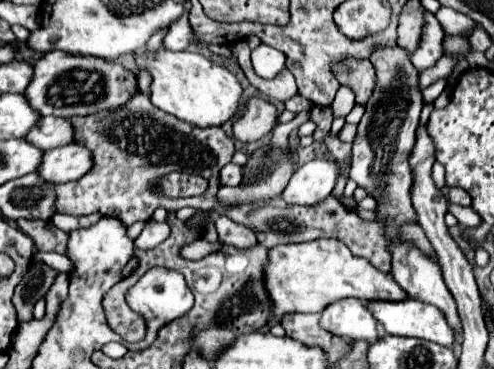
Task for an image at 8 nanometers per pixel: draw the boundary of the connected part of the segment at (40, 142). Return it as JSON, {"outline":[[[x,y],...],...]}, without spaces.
{"outline":[[[42,117],[38,121],[38,127],[34,127],[34,131],[30,131],[30,135],[26,135],[26,139],[30,139],[30,143],[34,143],[34,147],[48,151],[48,149],[56,149],[56,147],[68,145],[70,141],[74,141],[74,127],[72,127],[70,119]]]}

